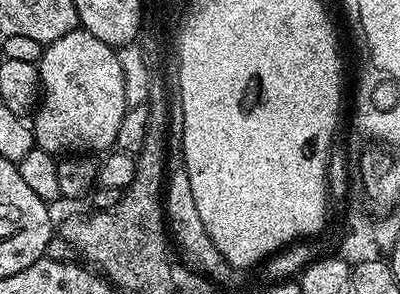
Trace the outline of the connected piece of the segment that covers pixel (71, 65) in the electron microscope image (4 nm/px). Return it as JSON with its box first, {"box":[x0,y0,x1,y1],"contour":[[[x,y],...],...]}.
{"box":[33,27,129,155],"contour":[[[82,27],[69,35],[61,35],[61,39],[50,42],[44,49],[47,50],[43,58],[37,61],[41,100],[33,120],[36,146],[56,155],[91,155],[96,152],[94,149],[110,150],[116,144],[122,117],[129,108],[118,52]]]}

